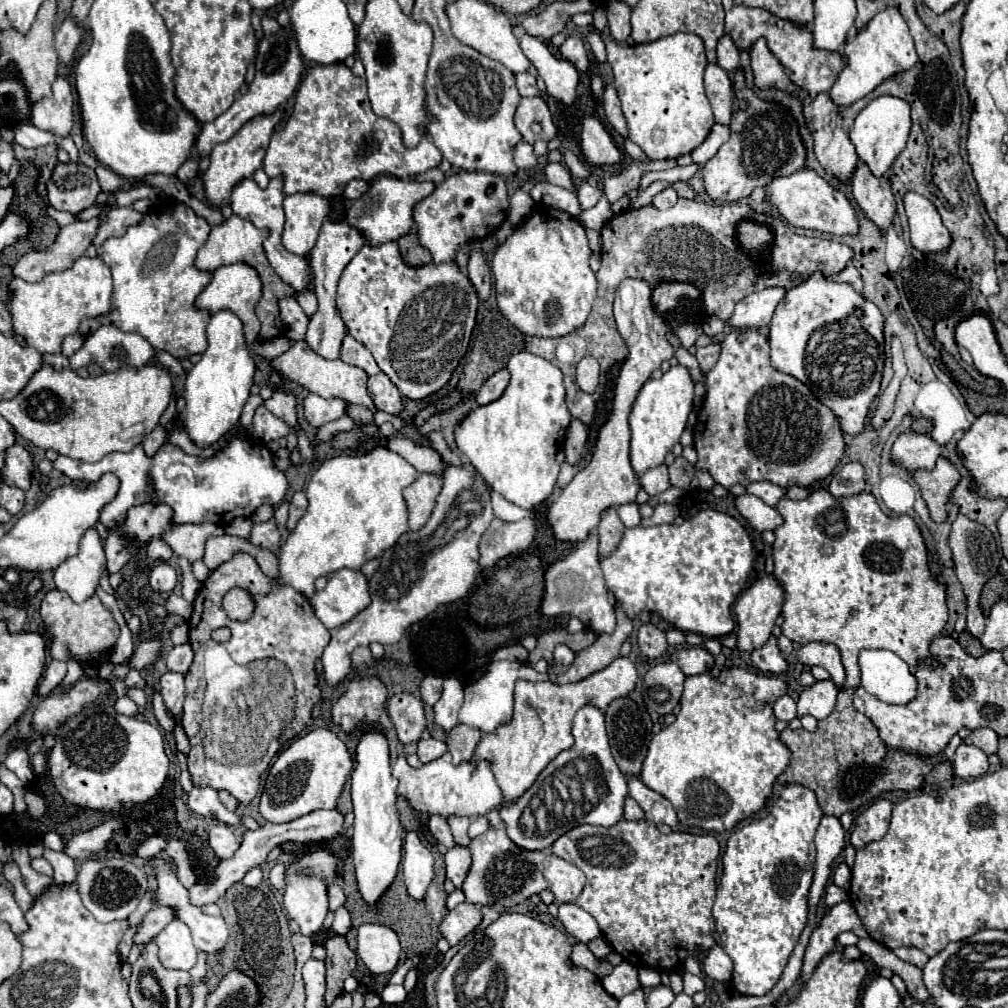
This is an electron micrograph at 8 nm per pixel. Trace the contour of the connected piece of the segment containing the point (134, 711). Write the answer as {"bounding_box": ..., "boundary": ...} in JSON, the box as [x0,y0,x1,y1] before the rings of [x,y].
{"bounding_box":[114,696,140,716],"boundary":[[[128,696],[118,698],[118,700],[116,700],[116,704],[114,704],[114,708],[116,708],[120,714],[124,714],[124,716],[140,716],[138,706],[136,706]]]}

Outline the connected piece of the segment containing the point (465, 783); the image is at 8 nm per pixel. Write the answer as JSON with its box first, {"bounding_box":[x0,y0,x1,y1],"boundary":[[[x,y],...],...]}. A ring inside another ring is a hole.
{"bounding_box":[392,752,504,828],"boundary":[[[446,752],[442,758],[422,764],[422,768],[414,770],[408,766],[406,758],[400,756],[392,768],[394,778],[398,778],[398,794],[408,798],[414,810],[420,814],[442,814],[448,818],[450,814],[462,814],[462,816],[486,816],[492,826],[504,828],[502,820],[498,818],[498,810],[502,804],[502,794],[498,790],[498,784],[494,782],[492,770],[486,766],[486,762],[474,764],[464,762],[462,766],[452,766],[450,752]]]}

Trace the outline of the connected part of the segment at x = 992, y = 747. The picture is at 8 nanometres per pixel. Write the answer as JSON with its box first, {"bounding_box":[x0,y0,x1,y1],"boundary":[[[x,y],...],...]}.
{"bounding_box":[964,728,998,756],"boundary":[[[986,728],[974,730],[964,742],[966,742],[966,744],[974,744],[974,746],[978,746],[986,756],[996,754],[996,750],[998,750],[998,742],[996,742],[996,734],[994,734],[994,730],[986,730]]]}

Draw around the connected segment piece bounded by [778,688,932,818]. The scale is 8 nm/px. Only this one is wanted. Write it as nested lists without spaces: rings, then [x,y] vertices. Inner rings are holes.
[[[842,688],[836,700],[834,712],[818,722],[816,732],[784,730],[780,734],[782,742],[790,752],[788,768],[778,776],[780,784],[800,784],[810,788],[824,816],[842,816],[844,812],[856,812],[864,806],[870,806],[880,794],[890,790],[916,790],[924,782],[924,776],[932,770],[928,758],[918,758],[906,752],[888,750],[878,736],[878,728],[870,718],[860,714],[852,706],[854,690]],[[844,726],[844,728],[840,728]],[[874,760],[874,768],[870,762]]]

